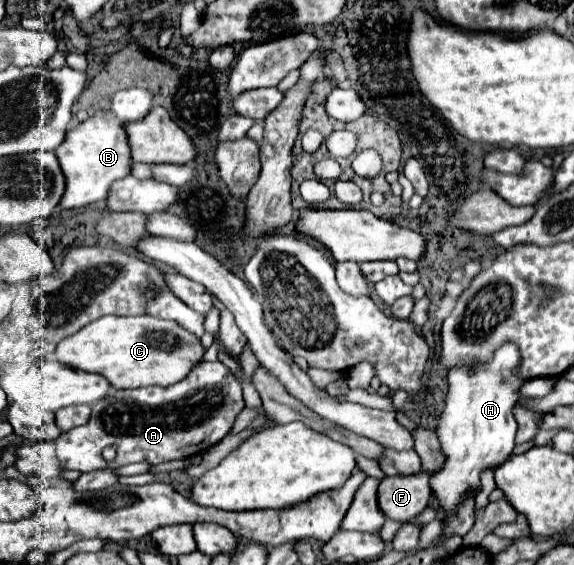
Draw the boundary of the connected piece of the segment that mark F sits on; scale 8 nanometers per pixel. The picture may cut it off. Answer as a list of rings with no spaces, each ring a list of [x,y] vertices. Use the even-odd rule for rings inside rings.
[[[428,472],[412,476],[386,476],[378,492],[378,504],[386,518],[408,522],[420,514],[432,496],[428,480]]]

